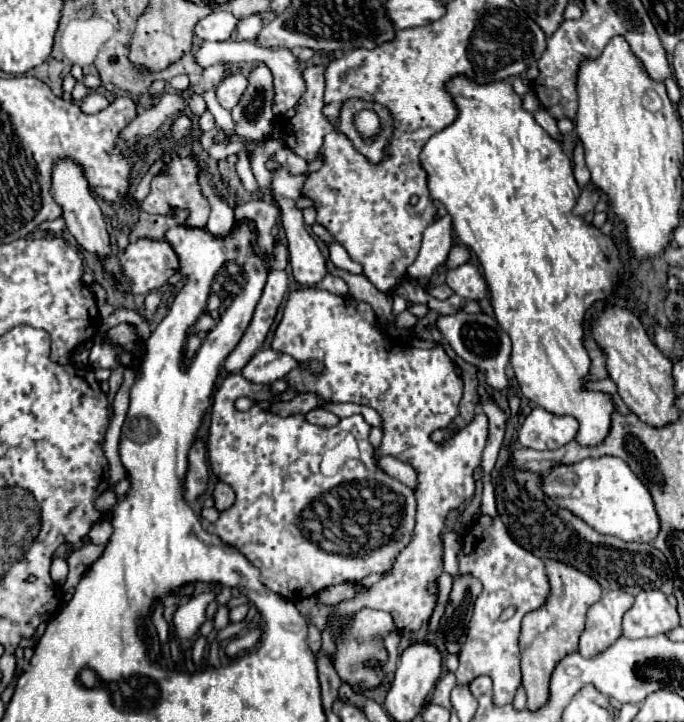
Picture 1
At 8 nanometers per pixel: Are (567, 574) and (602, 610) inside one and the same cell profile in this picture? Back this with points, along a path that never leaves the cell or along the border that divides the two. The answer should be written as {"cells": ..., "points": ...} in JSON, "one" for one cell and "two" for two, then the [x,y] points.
{"cells":"two","points":[[578,650],[579,639],[586,623],[586,616],[588,610],[595,603],[597,603],[597,601],[600,601],[600,598],[604,595],[604,590]]}

